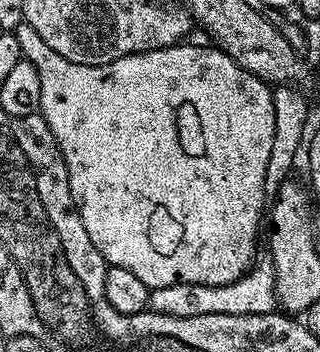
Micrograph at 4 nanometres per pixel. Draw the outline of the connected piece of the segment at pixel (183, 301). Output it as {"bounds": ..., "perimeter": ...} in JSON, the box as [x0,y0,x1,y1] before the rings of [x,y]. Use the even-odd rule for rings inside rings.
{"bounds":[149,259,278,317],"perimeter":[[[261,259],[250,267],[235,283],[230,285],[188,285],[175,283],[171,287],[159,287],[149,294],[149,309],[154,313],[172,317],[191,315],[259,315],[278,308],[275,291],[273,262]],[[262,260],[262,261],[261,261]],[[261,261],[261,262],[260,262]]]}

